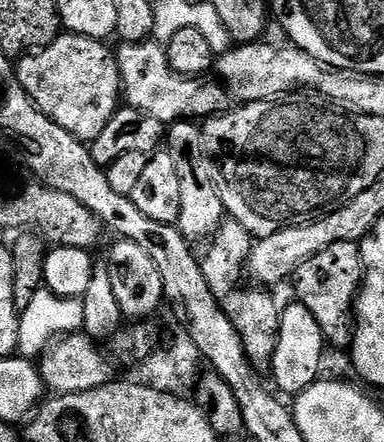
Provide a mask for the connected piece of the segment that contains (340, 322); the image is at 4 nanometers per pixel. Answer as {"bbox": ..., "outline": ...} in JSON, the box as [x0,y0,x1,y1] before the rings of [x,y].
{"bbox":[294,242,363,349],"outline":[[[333,242],[333,246],[321,250],[321,254],[313,254],[295,271],[294,299],[313,310],[317,324],[321,326],[321,334],[328,345],[335,348],[350,349],[355,339],[355,317],[353,309],[355,301],[363,286],[363,249],[356,242]]]}

